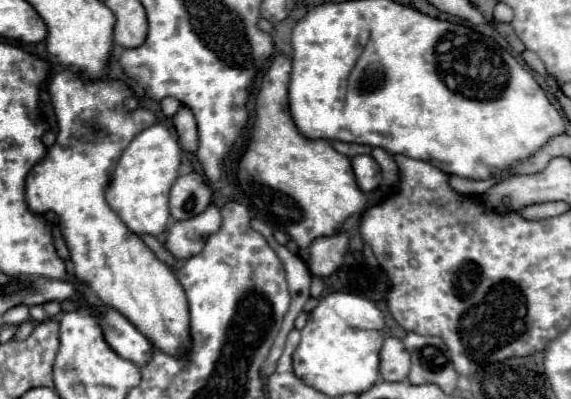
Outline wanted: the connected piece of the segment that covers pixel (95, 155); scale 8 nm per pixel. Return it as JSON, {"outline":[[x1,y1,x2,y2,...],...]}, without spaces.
{"outline":[[66,70,50,80,50,94,58,118,58,138,46,158,32,168,26,180,26,200,34,212,56,212,74,262,78,280,88,282,98,298,124,314,148,340,170,356,184,356,192,346,188,332,188,302,172,268,160,262,148,246,130,232,110,210,104,192,120,152,132,136,156,122,150,110,124,112,124,100,132,94,122,82,86,82]]}

